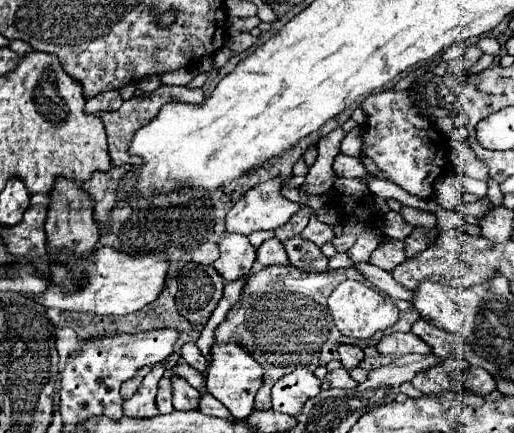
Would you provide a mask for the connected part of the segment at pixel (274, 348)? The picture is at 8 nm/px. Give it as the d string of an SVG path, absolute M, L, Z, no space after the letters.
M267 266L257 272L253 272L239 296L239 302L233 304L225 320L215 330L215 342L217 344L241 344L261 366L263 366L263 386L259 388L255 396L255 410L269 410L271 408L271 388L273 384L295 370L295 366L305 364L307 370L315 370L317 366L327 366L331 360L339 360L339 346L341 344L354 344L362 349L367 346L376 346L379 340L394 332L409 332L413 322L419 320L419 312L409 301L395 300L398 305L401 318L393 328L378 332L369 340L353 340L341 336L337 332L337 326L333 324L333 316L329 316L327 298L341 284L343 280L359 280L371 286L357 268L341 268L341 270L329 270L319 274L305 274L295 266Z

